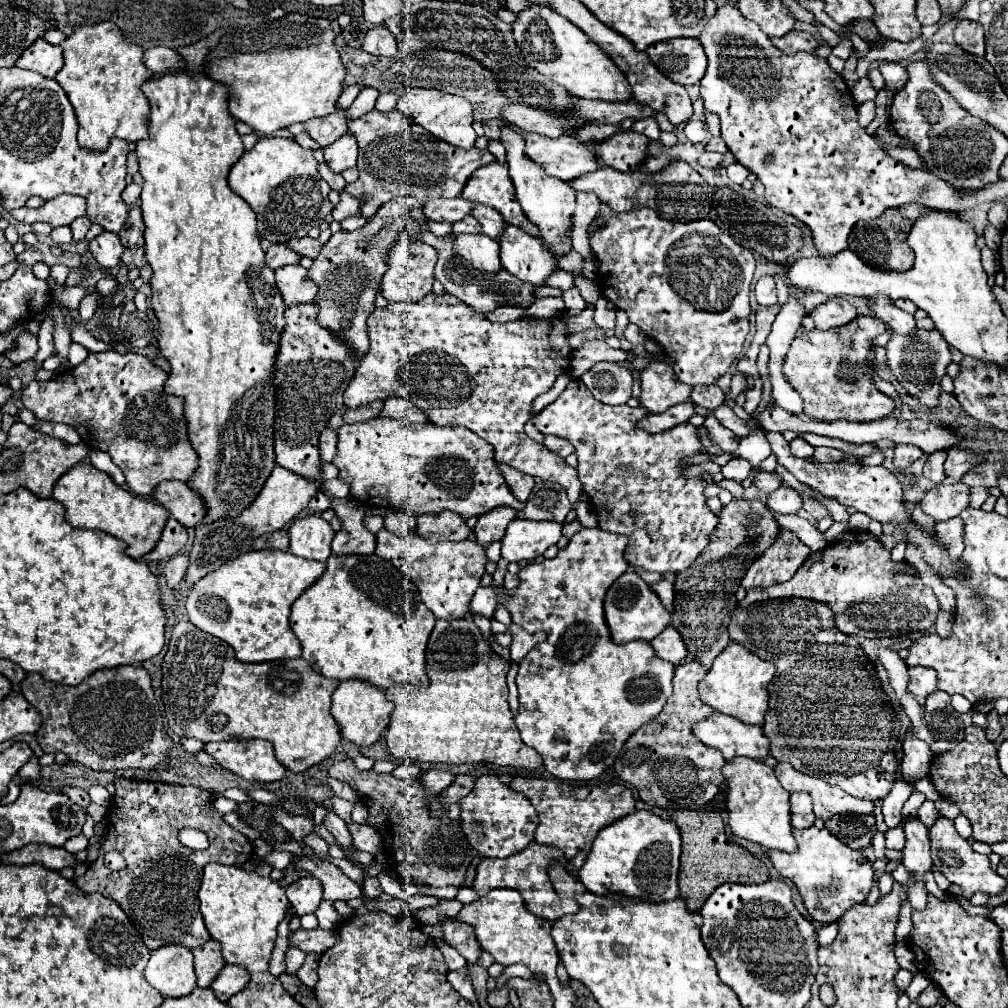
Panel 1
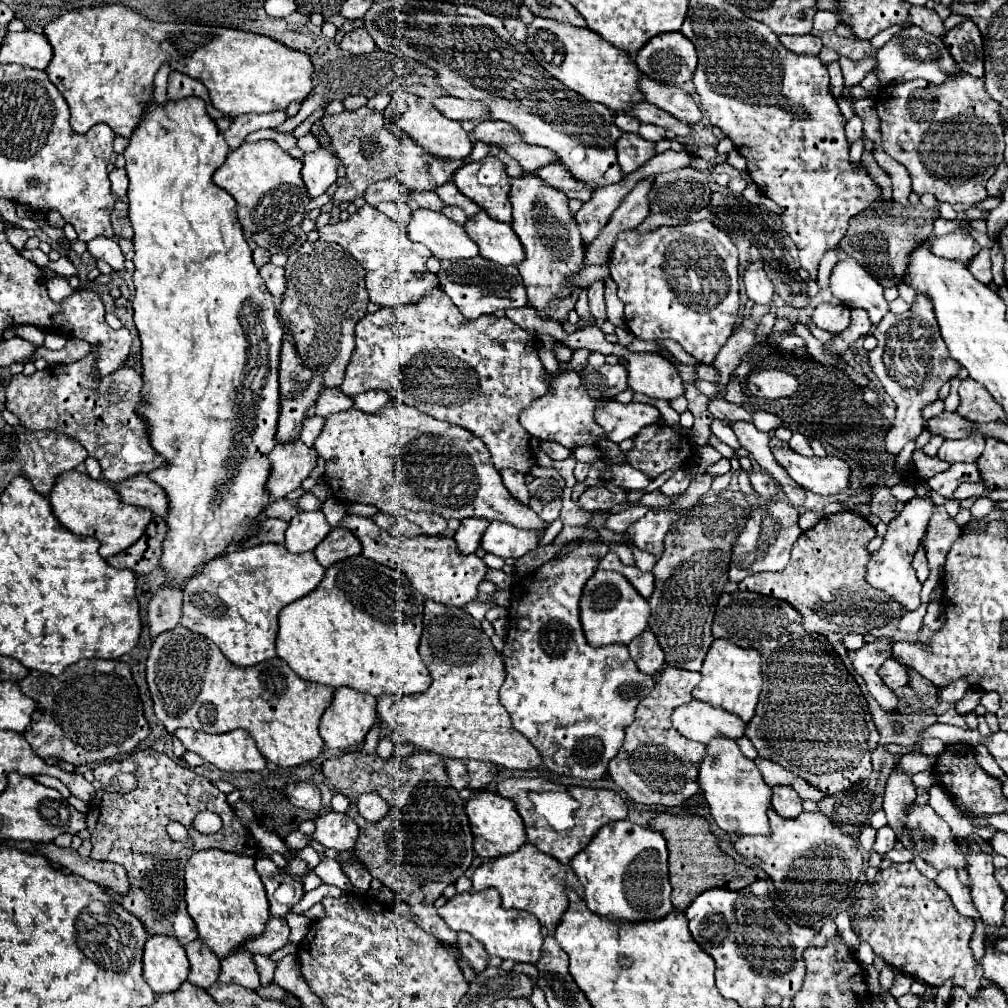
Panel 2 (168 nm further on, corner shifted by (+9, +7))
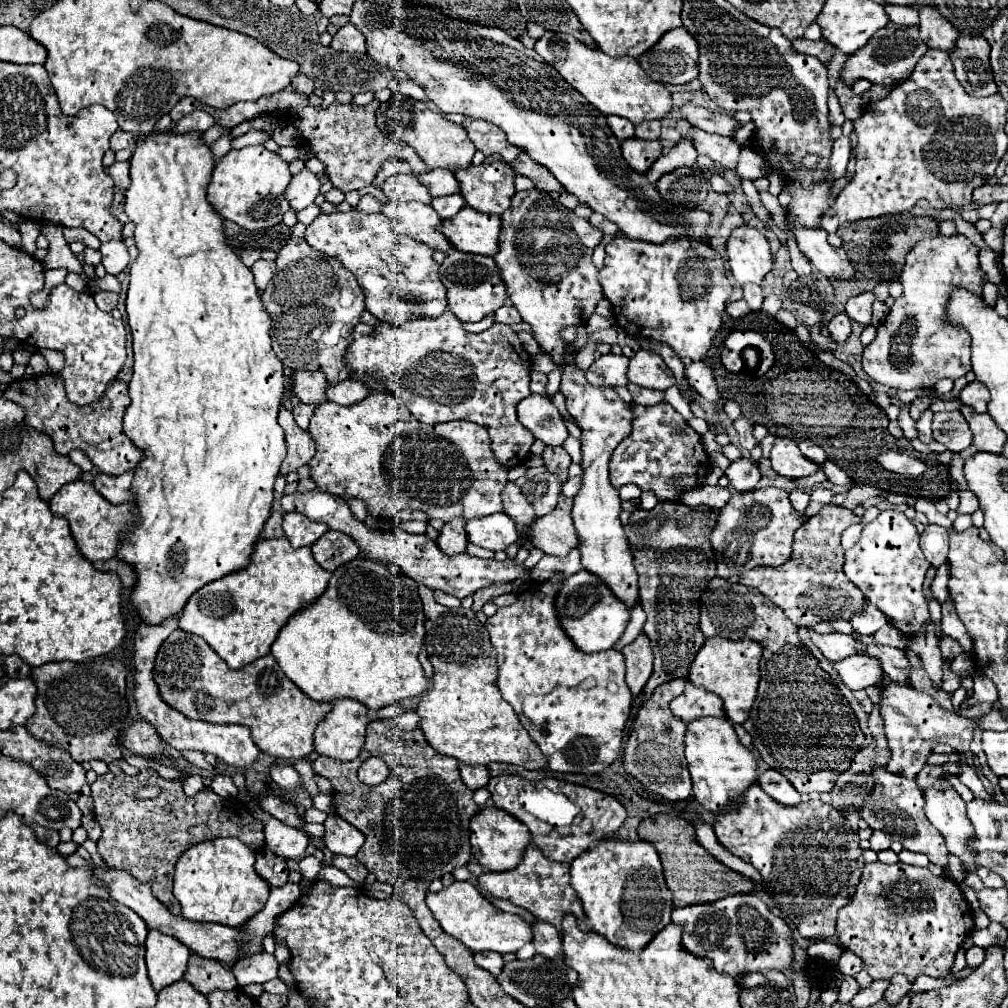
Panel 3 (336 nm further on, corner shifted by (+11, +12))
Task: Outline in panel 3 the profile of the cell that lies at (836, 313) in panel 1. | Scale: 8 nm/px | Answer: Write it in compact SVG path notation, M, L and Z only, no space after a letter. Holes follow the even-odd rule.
M837 313L837 315L829 321L827 329L829 329L833 341L847 341L849 335L851 335L851 321L849 321L847 313Z

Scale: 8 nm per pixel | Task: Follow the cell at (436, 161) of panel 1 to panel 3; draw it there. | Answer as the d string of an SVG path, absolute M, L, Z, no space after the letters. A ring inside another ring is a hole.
M287 87L285 91L277 93L277 95L271 95L271 97L261 97L257 101L243 101L243 103L235 103L227 109L213 109L213 107L207 107L203 103L199 103L197 99L181 99L173 109L171 109L171 119L173 121L179 121L183 115L195 111L195 109L203 109L207 113L211 113L215 117L215 121L223 127L235 127L237 121L247 121L247 119L255 119L259 117L261 113L265 111L291 111L295 113L295 117L299 119L297 121L297 127L301 131L301 137L307 141L307 145L311 145L311 149L315 151L315 155L327 165L327 175L333 183L333 187L341 189L343 193L347 191L353 191L353 189L363 189L367 187L377 171L381 169L381 165L385 163L385 159L391 159L393 157L399 157L403 159L405 163L411 165L411 171L413 175L421 175L427 171L427 165L421 163L421 157L409 147L405 145L403 149L393 143L391 139L387 139L375 125L375 111L377 111L377 99L373 99L369 105L365 107L357 107L357 105L341 105L341 103L333 103L329 109L321 109L321 107L311 107L305 103L305 97L297 95L293 91L293 87Z

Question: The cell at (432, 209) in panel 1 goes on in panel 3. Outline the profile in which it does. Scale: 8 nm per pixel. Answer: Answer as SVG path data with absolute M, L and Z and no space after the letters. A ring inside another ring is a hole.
M395 175L389 177L383 185L383 191L389 199L401 199L401 201L421 201L431 203L429 189L415 177L415 175Z

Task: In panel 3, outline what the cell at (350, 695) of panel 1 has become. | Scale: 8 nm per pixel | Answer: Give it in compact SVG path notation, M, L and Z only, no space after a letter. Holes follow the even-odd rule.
M335 699L333 709L315 729L315 751L339 761L351 761L359 755L369 709L355 699Z

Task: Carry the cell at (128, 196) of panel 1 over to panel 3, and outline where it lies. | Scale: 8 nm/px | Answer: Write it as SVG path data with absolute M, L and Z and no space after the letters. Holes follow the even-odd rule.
M115 161L107 171L109 171L109 175L115 181L115 187L119 191L125 191L129 187L129 163L117 163Z

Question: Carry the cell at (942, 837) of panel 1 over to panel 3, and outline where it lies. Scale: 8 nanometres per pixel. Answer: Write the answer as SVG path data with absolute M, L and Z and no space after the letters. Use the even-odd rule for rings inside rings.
M883 767L873 769L873 775L875 775L875 791L873 791L871 799L867 803L863 803L859 815L869 823L871 829L887 831L905 849L915 851L915 853L925 853L931 863L935 863L939 867L947 867L949 851L943 845L941 833L935 831L935 827L925 817L925 809L923 809L925 807L925 795L917 787L917 783L903 779L903 777L897 777Z

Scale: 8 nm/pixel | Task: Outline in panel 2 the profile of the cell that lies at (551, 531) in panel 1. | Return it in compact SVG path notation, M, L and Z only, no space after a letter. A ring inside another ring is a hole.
M491 522L481 536L481 548L499 558L521 558L531 552L541 540L541 534L519 530L511 524Z

